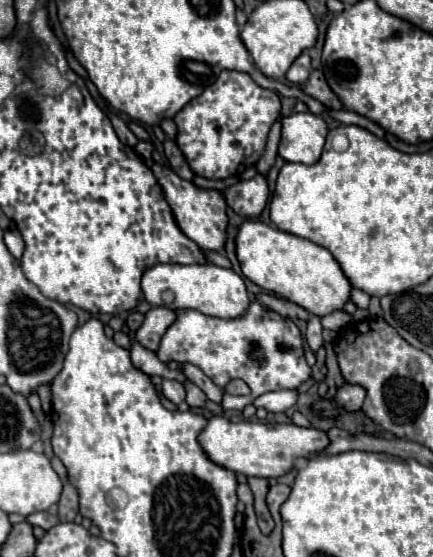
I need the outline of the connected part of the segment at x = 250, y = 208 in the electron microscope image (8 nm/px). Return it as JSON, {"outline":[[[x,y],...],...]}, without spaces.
{"outline":[[[257,174],[251,180],[241,180],[225,188],[225,200],[243,218],[257,218],[267,206],[269,184],[265,174]]]}

